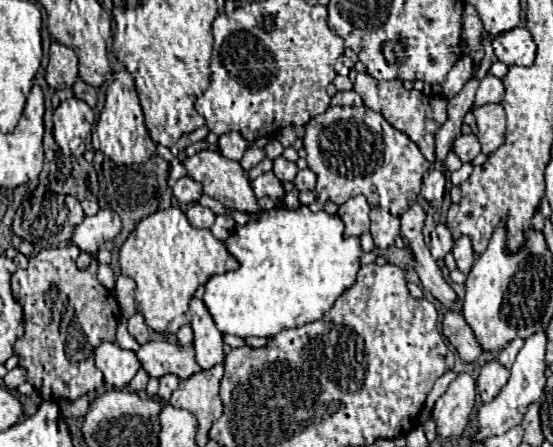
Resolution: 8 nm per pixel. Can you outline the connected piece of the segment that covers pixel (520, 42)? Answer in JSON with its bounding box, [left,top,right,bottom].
[492,27,536,65]

